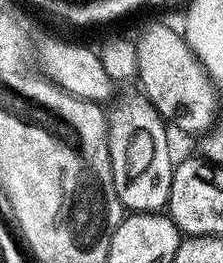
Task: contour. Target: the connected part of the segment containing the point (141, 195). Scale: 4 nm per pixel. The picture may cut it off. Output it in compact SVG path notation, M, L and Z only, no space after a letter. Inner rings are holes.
M143 94L124 95L111 104L107 112L110 169L113 170L114 191L124 209L132 213L160 213L168 206L171 197L171 181L174 168L172 147L168 144L166 120L156 111L151 101Z

